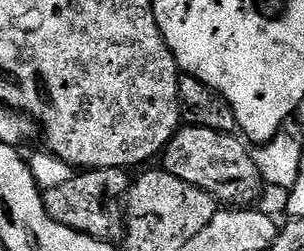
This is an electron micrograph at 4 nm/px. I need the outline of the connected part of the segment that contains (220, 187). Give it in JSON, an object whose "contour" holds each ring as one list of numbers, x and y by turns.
{"contour":[[190,124,176,130,167,149,161,155,162,169,168,170,177,180,201,188,216,203,231,208,251,208,260,201,265,183,248,143,235,134,222,134,211,128]]}

